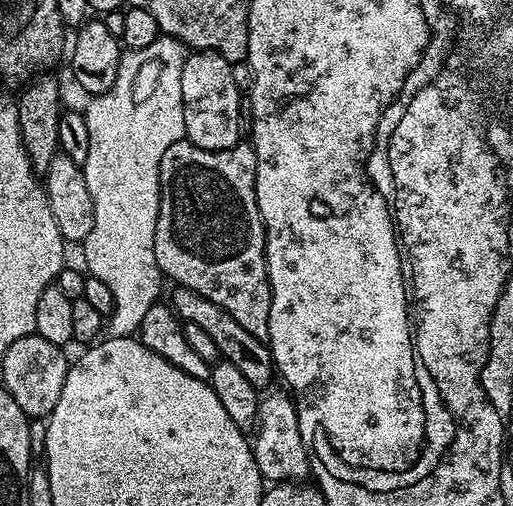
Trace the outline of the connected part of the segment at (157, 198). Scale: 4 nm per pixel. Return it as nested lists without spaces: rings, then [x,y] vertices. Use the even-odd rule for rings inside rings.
[[[162,36],[147,48],[125,50],[121,55],[115,84],[106,94],[90,97],[87,109],[87,132],[91,136],[91,148],[84,164],[87,188],[91,188],[91,200],[95,204],[95,228],[83,243],[88,273],[103,280],[111,288],[113,312],[107,318],[107,330],[114,338],[136,335],[143,324],[143,316],[158,305],[163,275],[155,260],[155,228],[161,207],[161,161],[163,152],[171,144],[186,137],[184,126],[183,66],[187,48],[177,38]]]

